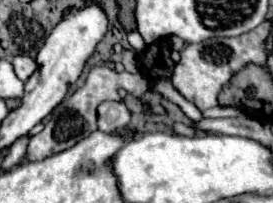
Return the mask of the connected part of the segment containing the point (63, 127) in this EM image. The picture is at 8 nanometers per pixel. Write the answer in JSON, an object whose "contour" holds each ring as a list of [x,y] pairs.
{"contour":[[[93,67],[87,81],[81,87],[73,89],[65,97],[65,101],[61,101],[57,105],[57,109],[49,115],[43,131],[29,137],[25,161],[41,161],[41,159],[51,157],[55,153],[61,153],[61,151],[73,147],[75,143],[79,143],[81,139],[85,139],[87,135],[91,135],[93,131],[97,131],[97,105],[101,101],[121,101],[119,91],[117,91],[119,87],[127,89],[135,97],[143,97],[143,93],[147,91],[147,79],[141,73],[131,75],[127,71],[117,73],[117,71],[109,69],[109,67]]]}

